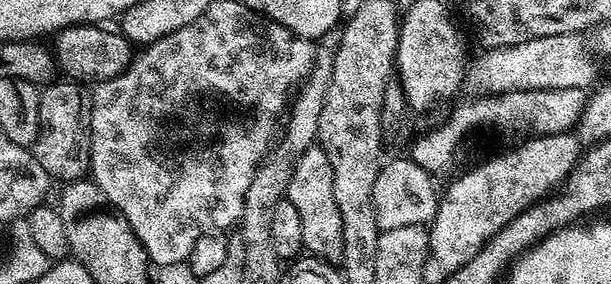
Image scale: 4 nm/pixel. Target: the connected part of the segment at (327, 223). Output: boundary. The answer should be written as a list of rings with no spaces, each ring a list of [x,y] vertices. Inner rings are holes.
[[[321,148],[308,149],[299,158],[291,175],[287,199],[295,207],[295,211],[299,211],[304,252],[330,263],[340,262],[343,251],[343,215],[339,215],[339,206],[335,204],[333,168]]]

